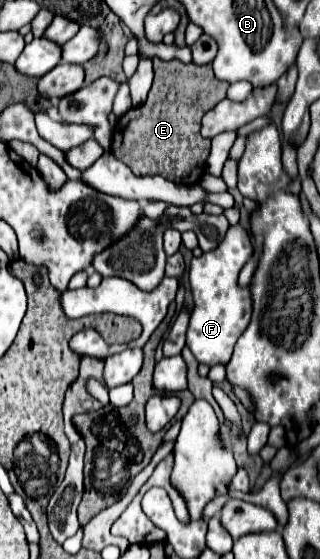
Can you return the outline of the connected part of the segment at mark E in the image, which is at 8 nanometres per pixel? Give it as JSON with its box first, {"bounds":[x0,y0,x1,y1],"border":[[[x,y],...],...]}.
{"bounds":[111,57,229,185],"border":[[[157,57],[152,59],[154,69],[154,79],[151,87],[151,93],[145,101],[145,105],[139,105],[131,109],[125,117],[117,121],[117,131],[113,135],[111,151],[113,155],[123,161],[135,175],[161,175],[167,181],[173,181],[177,185],[197,185],[205,173],[207,157],[211,151],[211,141],[199,135],[201,129],[201,119],[203,115],[215,107],[225,95],[229,83],[219,81],[215,77],[211,64],[201,66],[187,66],[178,59],[163,61]]]}

